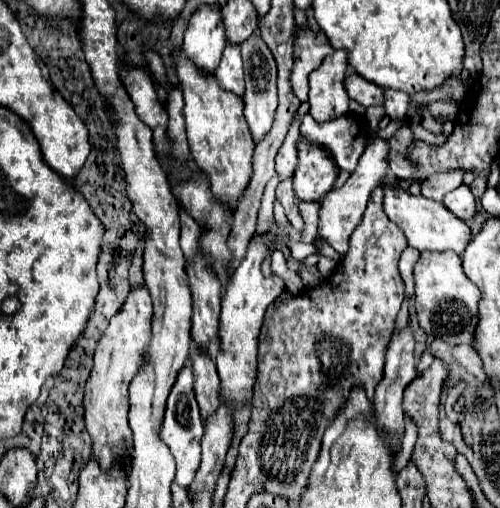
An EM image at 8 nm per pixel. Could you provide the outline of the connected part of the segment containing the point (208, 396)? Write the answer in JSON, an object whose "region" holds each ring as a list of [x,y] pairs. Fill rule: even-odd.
{"region":[[[194,351],[194,391],[200,405],[200,415],[212,415],[220,403],[220,383],[218,373],[214,371],[214,361],[204,351]]]}

